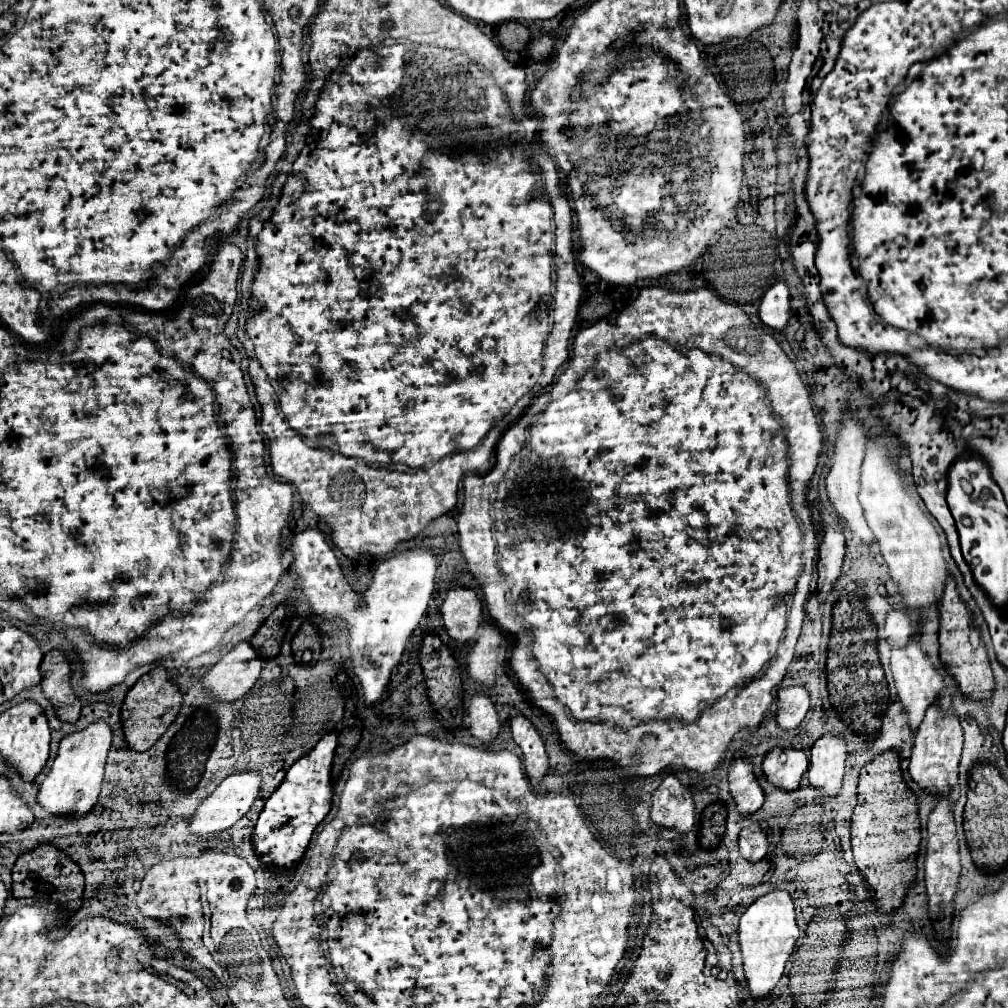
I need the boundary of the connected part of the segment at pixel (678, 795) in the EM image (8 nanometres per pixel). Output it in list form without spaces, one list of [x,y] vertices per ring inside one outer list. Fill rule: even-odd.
[[[668,775],[652,795],[650,821],[674,829],[678,833],[688,833],[694,827],[694,801],[684,785]],[[686,829],[686,831],[684,831]]]

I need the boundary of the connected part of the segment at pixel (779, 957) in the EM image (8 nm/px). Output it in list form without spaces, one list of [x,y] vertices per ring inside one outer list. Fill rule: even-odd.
[[[770,891],[768,895],[756,899],[740,917],[738,929],[738,943],[744,961],[744,977],[750,989],[752,999],[766,999],[772,995],[774,987],[778,985],[784,965],[794,949],[798,939],[798,927],[794,919],[794,901],[786,891]]]

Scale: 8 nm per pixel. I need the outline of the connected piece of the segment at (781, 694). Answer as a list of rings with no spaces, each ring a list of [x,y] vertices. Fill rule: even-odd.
[[[794,685],[788,689],[780,689],[778,691],[778,709],[776,709],[776,721],[782,729],[792,731],[796,729],[810,705],[810,695],[806,691],[806,687],[802,685]]]

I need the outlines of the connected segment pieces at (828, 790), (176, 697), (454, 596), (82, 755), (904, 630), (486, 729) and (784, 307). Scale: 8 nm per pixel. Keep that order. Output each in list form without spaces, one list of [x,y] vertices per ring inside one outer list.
[[[824,735],[810,749],[808,781],[816,787],[822,797],[836,797],[842,787],[846,761],[846,741],[834,735]]]
[[[156,667],[154,671],[142,675],[138,683],[128,691],[120,711],[122,731],[128,747],[140,753],[148,751],[156,743],[156,739],[160,739],[166,733],[166,729],[172,725],[172,721],[180,711],[180,705],[182,705],[182,693],[178,685],[168,677],[164,667]]]
[[[454,587],[442,603],[442,621],[446,633],[458,643],[470,643],[482,621],[482,603],[472,589]]]
[[[96,721],[88,725],[84,731],[72,733],[60,741],[60,751],[54,759],[52,771],[44,779],[38,791],[36,803],[50,815],[72,815],[82,817],[94,809],[98,803],[106,755],[112,743],[112,729],[106,721]]]
[[[892,611],[892,613],[888,613],[884,639],[892,647],[898,647],[898,645],[904,647],[906,641],[910,641],[910,635],[912,635],[912,625],[910,625],[908,613],[906,611]]]
[[[474,695],[470,699],[468,707],[468,717],[470,717],[470,733],[482,741],[482,743],[492,743],[498,733],[500,733],[500,719],[498,713],[490,701],[488,695]]]
[[[776,281],[764,295],[758,307],[758,317],[778,331],[782,331],[790,317],[790,293],[784,281]]]

